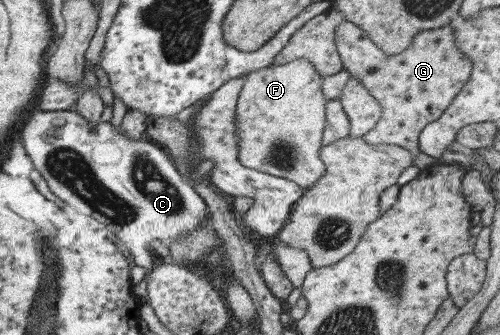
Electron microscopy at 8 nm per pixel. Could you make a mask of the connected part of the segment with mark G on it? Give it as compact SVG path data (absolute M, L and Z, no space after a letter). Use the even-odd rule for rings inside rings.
M349 20L336 29L336 48L343 69L368 89L381 105L383 113L372 131L362 138L367 144L403 146L416 155L421 153L418 139L421 131L442 115L453 98L461 91L472 72L472 61L460 52L450 26L422 29L401 53L389 55Z

